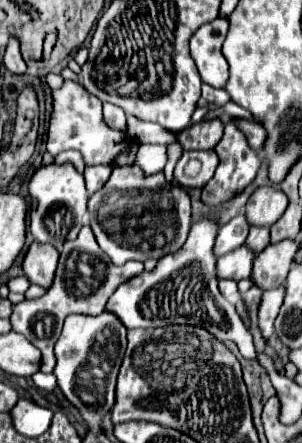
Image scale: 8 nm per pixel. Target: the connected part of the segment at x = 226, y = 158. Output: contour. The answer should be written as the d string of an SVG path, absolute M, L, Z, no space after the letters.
M233 123L224 125L224 136L222 136L222 140L220 140L214 150L216 150L216 154L220 158L220 164L216 168L214 178L204 186L204 192L202 192L202 200L208 206L218 206L218 204L230 200L234 194L242 192L256 178L256 172L258 172L258 168L262 164L258 152L254 152L248 146L246 136Z

